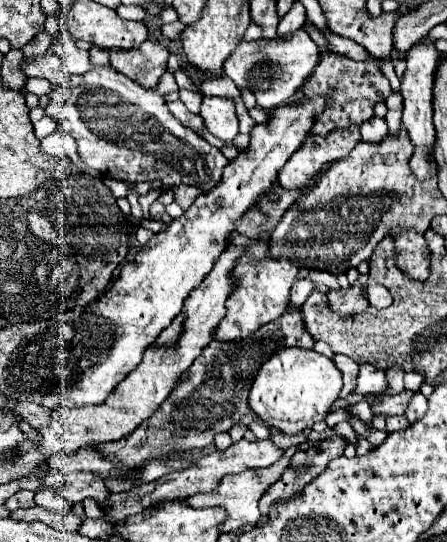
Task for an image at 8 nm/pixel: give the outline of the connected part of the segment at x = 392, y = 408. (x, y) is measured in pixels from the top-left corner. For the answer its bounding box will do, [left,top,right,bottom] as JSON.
[371,391,413,417]

